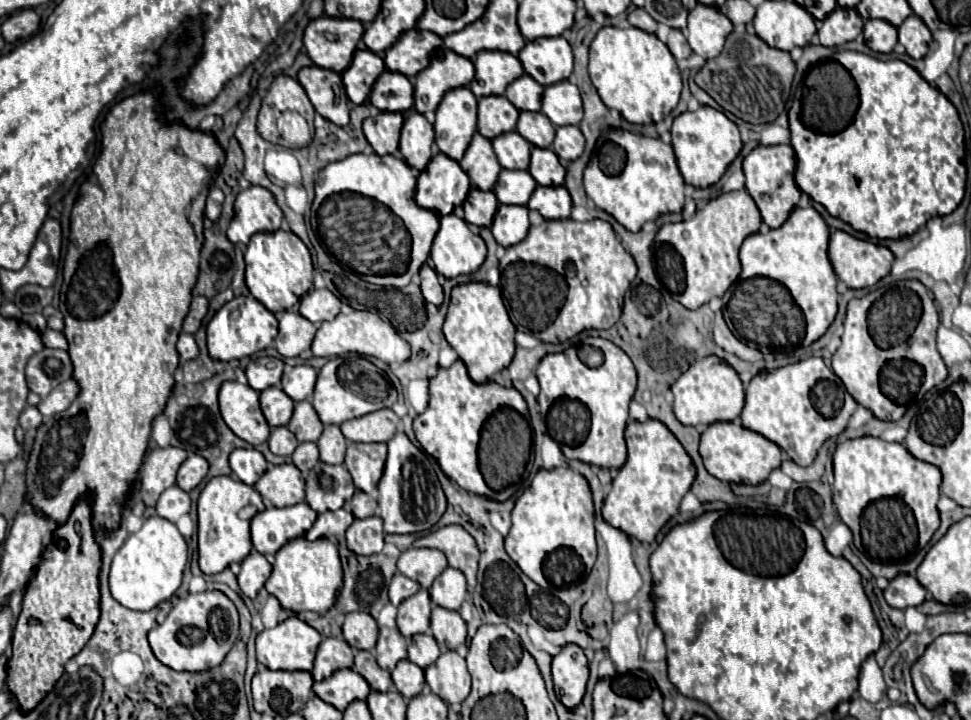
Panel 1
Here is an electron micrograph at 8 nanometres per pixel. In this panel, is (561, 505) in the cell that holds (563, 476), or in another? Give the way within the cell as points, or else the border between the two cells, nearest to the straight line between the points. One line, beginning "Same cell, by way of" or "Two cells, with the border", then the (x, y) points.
Same cell, by way of (563, 491)

